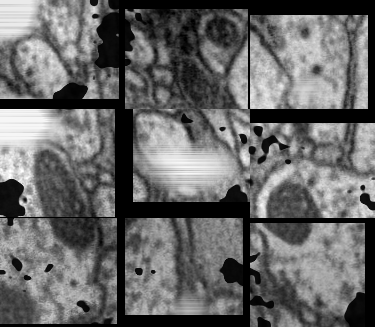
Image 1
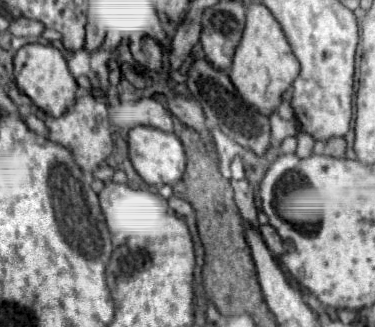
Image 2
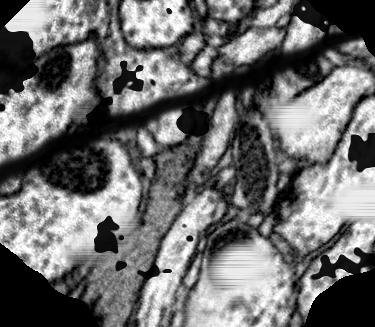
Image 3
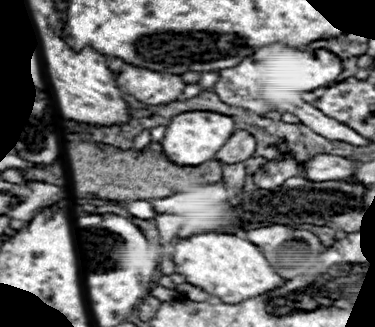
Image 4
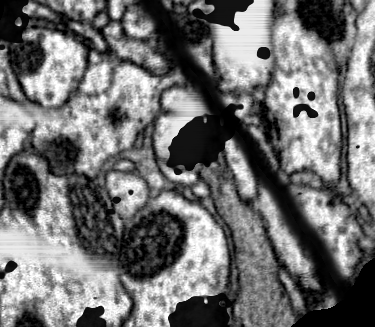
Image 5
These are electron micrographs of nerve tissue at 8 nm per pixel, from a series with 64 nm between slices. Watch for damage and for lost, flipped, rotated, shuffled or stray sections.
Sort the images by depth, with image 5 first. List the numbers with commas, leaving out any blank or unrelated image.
5, 3, 2, 1, 4

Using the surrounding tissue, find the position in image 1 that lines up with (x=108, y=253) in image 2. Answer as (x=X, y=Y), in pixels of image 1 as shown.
(x=100, y=250)

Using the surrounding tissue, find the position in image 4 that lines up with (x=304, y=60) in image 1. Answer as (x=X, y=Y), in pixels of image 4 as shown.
(x=241, y=325)

